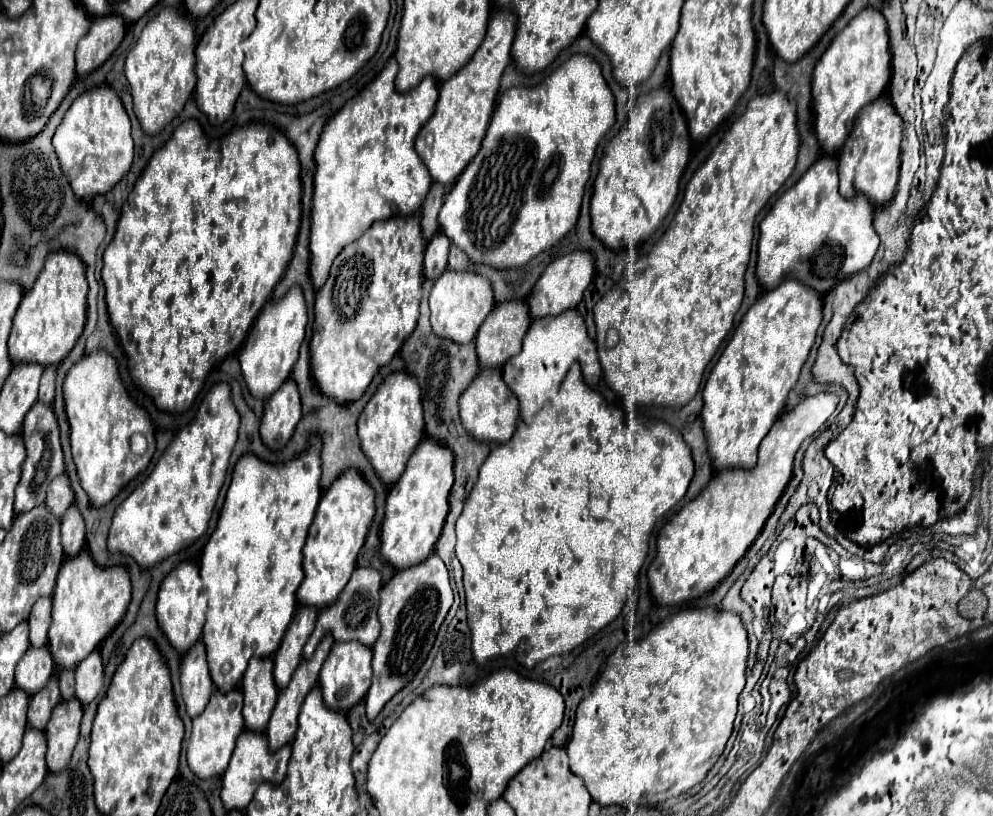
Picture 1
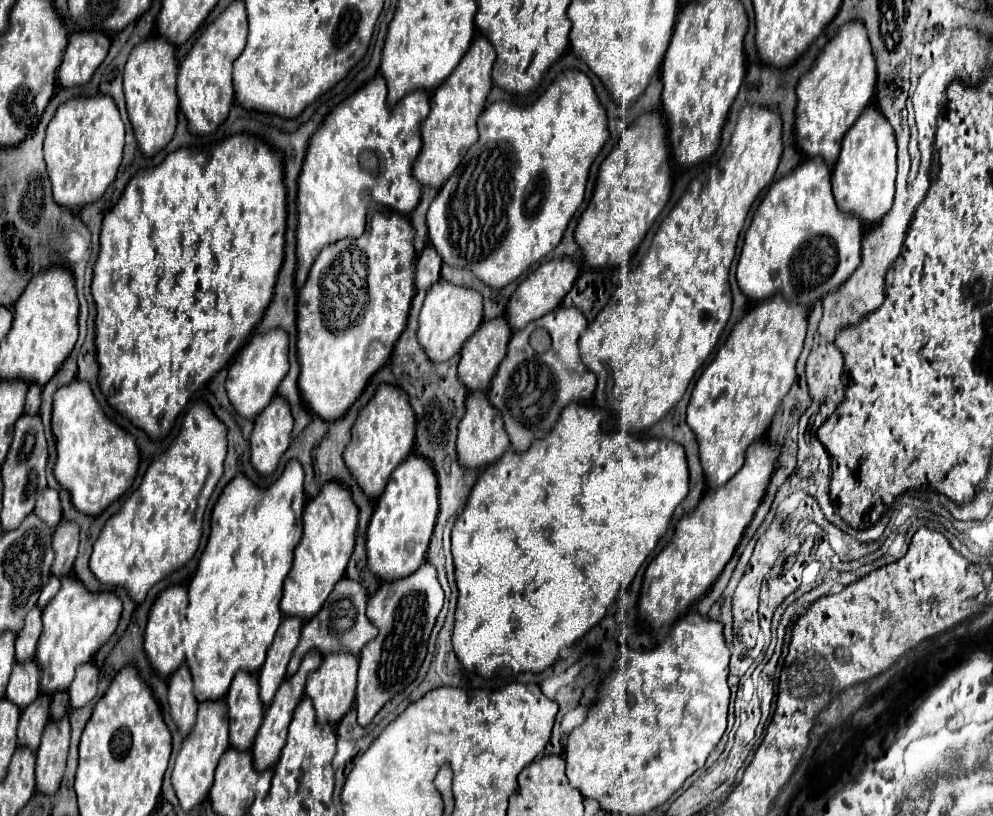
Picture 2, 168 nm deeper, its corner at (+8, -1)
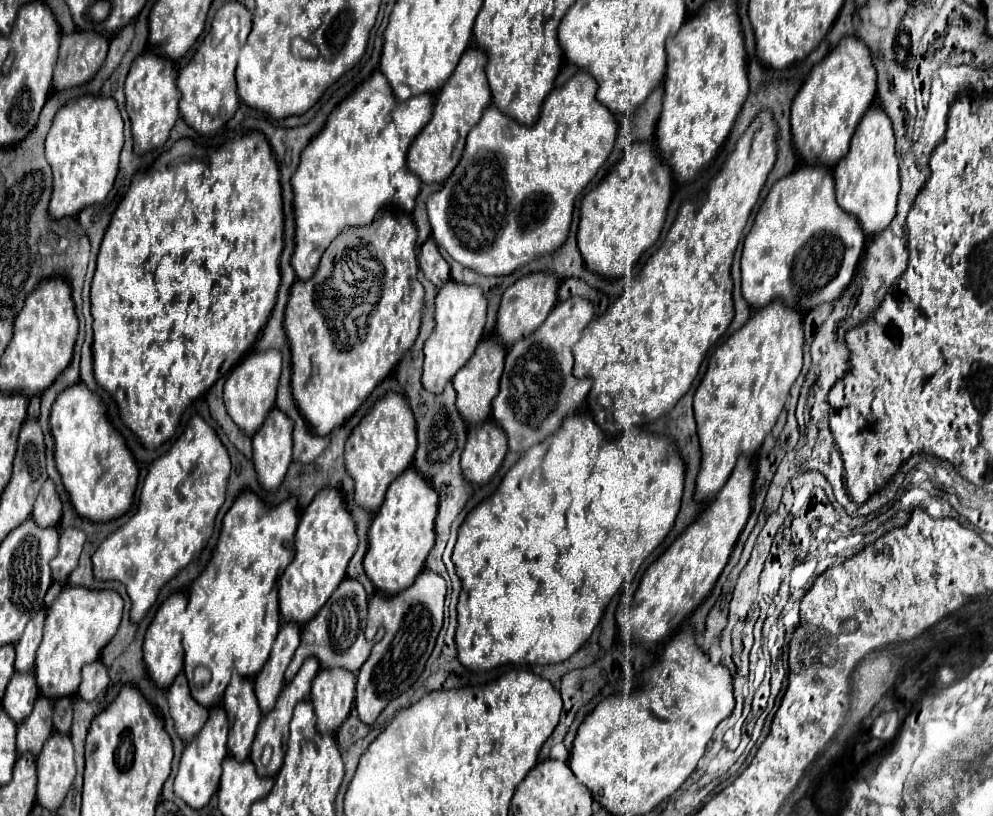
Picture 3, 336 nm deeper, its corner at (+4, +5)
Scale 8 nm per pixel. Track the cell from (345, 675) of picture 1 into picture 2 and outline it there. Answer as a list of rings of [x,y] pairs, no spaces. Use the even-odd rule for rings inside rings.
[[[346,652],[324,656],[320,668],[310,674],[310,678],[306,682],[306,696],[314,704],[316,722],[320,726],[322,724],[336,726],[346,716],[346,712],[352,708],[354,692],[356,692],[356,676],[358,676],[358,658],[352,656],[352,654],[348,656]]]

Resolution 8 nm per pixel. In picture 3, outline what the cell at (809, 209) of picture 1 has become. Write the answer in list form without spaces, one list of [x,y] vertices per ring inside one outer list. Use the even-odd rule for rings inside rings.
[[[802,164],[802,166],[798,166],[792,174],[780,178],[780,180],[772,186],[772,190],[768,192],[766,200],[762,202],[762,206],[760,206],[756,218],[754,218],[754,224],[752,224],[752,228],[750,228],[750,232],[748,232],[746,240],[744,240],[744,250],[742,250],[742,294],[744,294],[746,302],[748,302],[752,308],[768,306],[768,302],[772,302],[774,298],[780,298],[786,306],[790,306],[790,308],[794,308],[794,310],[798,310],[798,312],[808,312],[808,310],[812,310],[814,306],[818,306],[818,304],[822,304],[822,302],[834,302],[834,300],[844,292],[844,288],[850,284],[852,274],[854,274],[854,270],[856,270],[856,264],[858,264],[858,260],[860,260],[860,256],[862,256],[862,252],[864,252],[864,244],[866,244],[866,236],[864,236],[864,230],[860,228],[858,220],[856,220],[854,216],[846,214],[844,210],[840,210],[840,206],[838,206],[838,202],[836,202],[836,194],[834,194],[834,186],[832,186],[832,176],[830,176],[830,172],[828,172],[824,166],[820,166],[820,164]]]

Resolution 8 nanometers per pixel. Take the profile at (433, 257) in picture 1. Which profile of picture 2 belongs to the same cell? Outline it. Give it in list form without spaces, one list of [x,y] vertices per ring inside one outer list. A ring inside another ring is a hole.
[[[428,244],[416,260],[416,288],[428,290],[432,284],[436,284],[440,280],[440,266],[440,254],[436,248],[432,248],[432,244]]]

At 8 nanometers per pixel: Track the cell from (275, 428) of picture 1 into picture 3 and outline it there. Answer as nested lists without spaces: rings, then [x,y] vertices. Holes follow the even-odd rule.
[[[272,408],[262,428],[252,436],[254,468],[266,490],[276,490],[292,462],[294,422],[278,408]]]

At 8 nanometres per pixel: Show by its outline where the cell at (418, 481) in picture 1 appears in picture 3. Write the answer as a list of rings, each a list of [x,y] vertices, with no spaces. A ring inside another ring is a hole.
[[[414,466],[404,470],[404,474],[400,474],[400,478],[396,478],[392,482],[392,486],[388,486],[386,500],[380,506],[380,510],[376,512],[374,522],[370,526],[368,552],[364,558],[364,570],[368,572],[368,578],[374,582],[374,586],[378,590],[384,590],[384,594],[396,594],[396,590],[404,590],[404,586],[410,586],[414,582],[416,574],[420,574],[420,570],[424,570],[426,556],[434,546],[436,514],[438,514],[438,496],[432,490],[430,482],[422,474],[418,474],[414,470]]]

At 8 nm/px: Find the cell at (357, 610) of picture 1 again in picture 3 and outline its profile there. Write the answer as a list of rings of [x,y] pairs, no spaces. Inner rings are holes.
[[[342,580],[340,586],[334,590],[334,594],[328,598],[328,602],[320,608],[320,612],[302,626],[302,642],[286,670],[286,682],[294,678],[294,674],[300,670],[302,662],[308,656],[314,656],[320,660],[322,668],[336,668],[342,666],[350,672],[358,672],[360,666],[368,660],[368,654],[372,650],[372,642],[364,638],[366,630],[366,608],[368,608],[368,598],[366,590],[360,582],[356,580]]]

